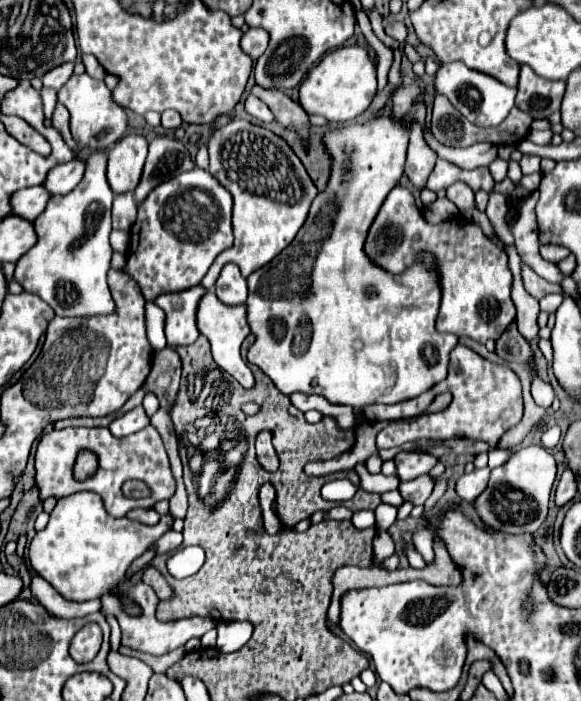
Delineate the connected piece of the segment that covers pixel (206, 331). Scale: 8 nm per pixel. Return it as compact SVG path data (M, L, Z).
M206 292L206 296L200 300L200 306L198 306L198 330L210 340L214 362L222 370L226 370L230 376L234 376L244 388L252 388L254 376L240 356L240 346L246 340L246 336L250 334L250 326L246 320L246 304L226 306L216 298L214 292Z

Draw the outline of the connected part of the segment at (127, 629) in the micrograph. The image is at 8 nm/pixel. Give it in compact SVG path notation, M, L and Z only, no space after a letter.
M144 582L132 586L128 590L128 598L142 606L142 612L138 616L128 616L128 612L124 612L124 604L118 596L112 596L112 594L104 594L102 596L102 606L104 606L104 614L114 614L120 622L120 628L122 628L122 644L132 648L132 650L138 650L138 652L148 652L148 654L166 654L166 652L172 652L180 646L184 646L190 638L200 638L202 634L206 634L208 630L212 630L216 626L216 620L212 618L180 618L180 620L170 620L170 622L160 622L156 618L156 606L158 606L158 596L154 594L154 590L150 586L146 586Z

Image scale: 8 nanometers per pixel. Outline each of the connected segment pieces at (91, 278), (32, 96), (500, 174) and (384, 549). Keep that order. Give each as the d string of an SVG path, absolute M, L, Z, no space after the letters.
M96 152L88 158L82 182L66 196L52 196L46 210L34 220L38 242L16 262L14 280L26 292L48 302L58 316L98 316L116 310L106 284L114 252L108 242L112 198L106 180L106 154Z
M28 80L19 81L18 88L14 88L4 96L2 100L2 114L16 114L24 118L32 128L46 128L44 126L44 114L42 114L42 99L40 92L32 88Z
M500 158L494 160L490 164L490 172L492 172L492 176L494 176L496 182L502 182L506 178L506 174L508 174L508 162L506 160L500 160Z
M380 530L376 534L376 538L374 538L374 558L378 562L382 562L382 560L386 560L392 554L394 554L394 542L392 542L392 538L390 538L388 532Z

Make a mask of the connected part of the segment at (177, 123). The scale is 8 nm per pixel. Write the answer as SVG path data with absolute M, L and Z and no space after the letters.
M165 110L161 114L161 125L166 129L175 130L180 127L182 123L180 114L175 110Z

